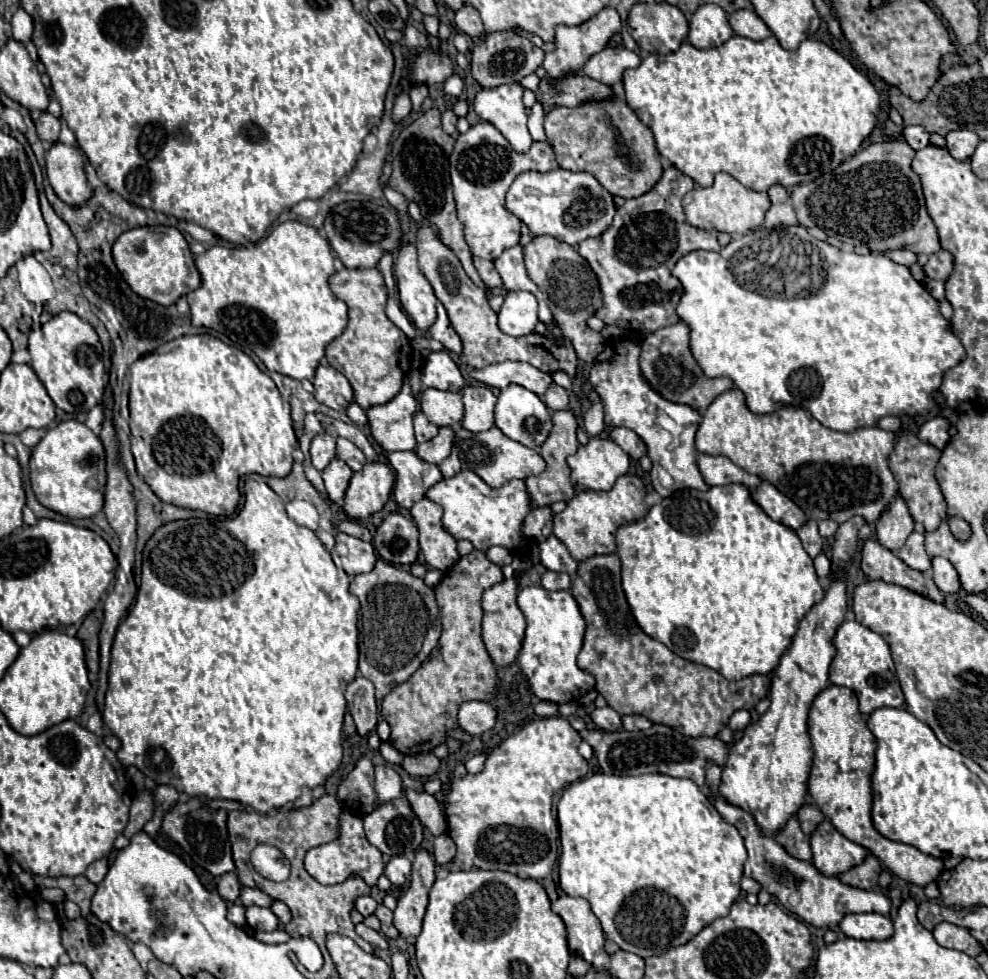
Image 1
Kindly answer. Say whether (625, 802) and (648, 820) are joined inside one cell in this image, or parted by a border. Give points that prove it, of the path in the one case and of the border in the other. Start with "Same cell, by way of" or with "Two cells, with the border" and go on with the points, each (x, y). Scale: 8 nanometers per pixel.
Same cell, by way of (636, 813)

